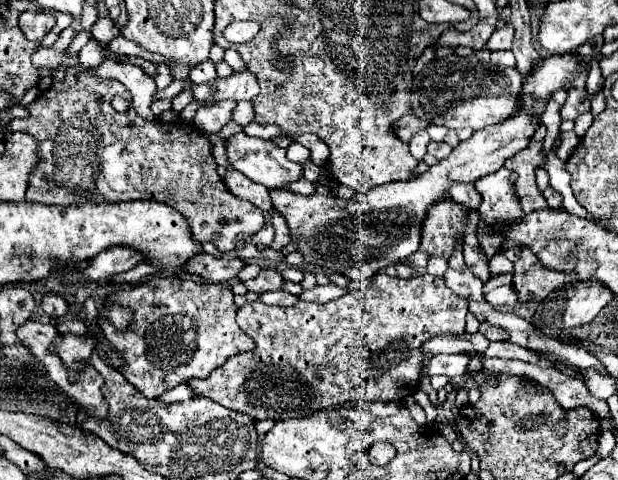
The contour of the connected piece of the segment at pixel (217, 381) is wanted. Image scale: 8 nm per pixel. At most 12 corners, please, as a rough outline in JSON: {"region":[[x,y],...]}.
{"region":[[374,276],[292,308],[252,302],[256,348],[188,382],[254,420],[420,386],[464,334],[444,278]]}

